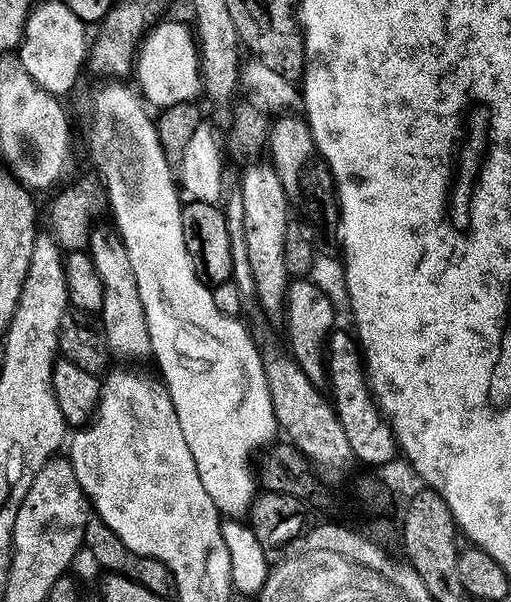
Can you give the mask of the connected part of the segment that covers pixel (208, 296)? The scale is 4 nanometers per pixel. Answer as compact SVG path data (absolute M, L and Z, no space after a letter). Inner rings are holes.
M121 81L106 83L109 84L99 88L91 99L87 141L91 159L99 171L97 175L103 186L107 209L110 209L115 223L114 230L125 249L139 289L139 299L147 319L151 357L157 360L161 368L159 377L170 393L171 403L175 407L183 437L195 459L203 489L211 496L219 513L231 519L239 519L250 512L257 494L257 479L249 461L253 453L255 455L266 448L279 431L260 351L250 330L244 324L241 326L237 317L221 314L215 307L212 288L198 279L183 239L183 203L179 199L179 187L175 174L167 165L154 118L149 117L142 98L134 88L129 89ZM173 272L185 273L189 280L185 289L181 286L180 275ZM196 313L208 313L210 317L193 317Z

